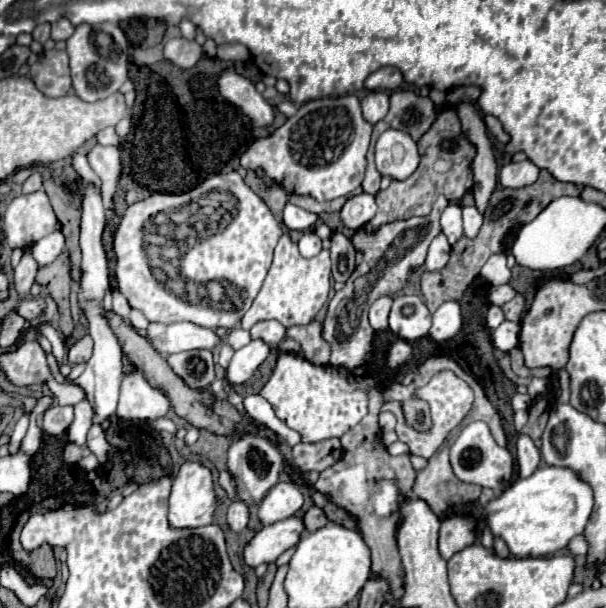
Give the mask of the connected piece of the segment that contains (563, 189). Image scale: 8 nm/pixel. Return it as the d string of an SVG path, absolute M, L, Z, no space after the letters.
M540 170L538 180L530 188L498 188L494 190L494 196L490 198L490 204L484 212L484 224L480 234L470 240L462 236L454 246L452 246L452 256L448 266L442 272L424 272L422 284L424 284L424 302L426 306L434 312L442 302L448 300L460 300L464 290L472 284L472 280L480 274L480 268L492 254L506 252L506 236L520 224L530 222L550 200L556 200L560 196L580 196L582 186L578 184L568 184L568 182L558 182L548 170Z

